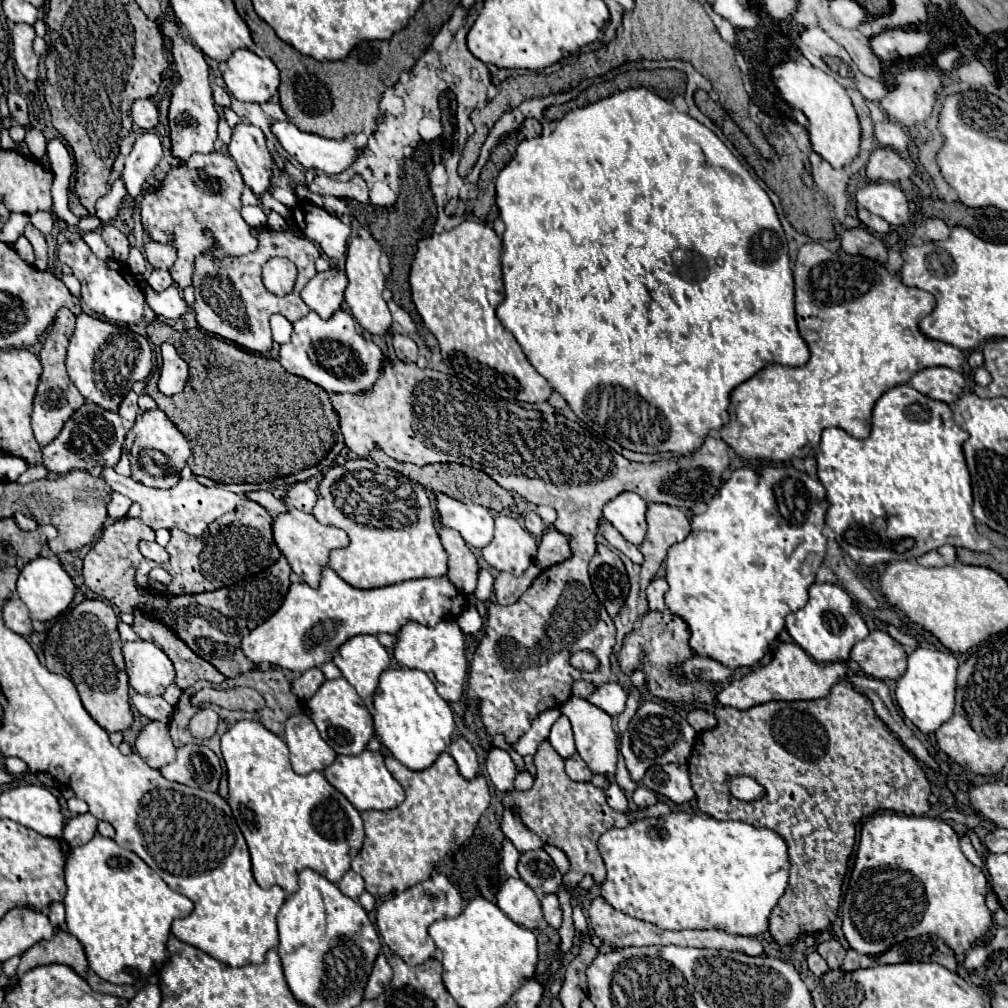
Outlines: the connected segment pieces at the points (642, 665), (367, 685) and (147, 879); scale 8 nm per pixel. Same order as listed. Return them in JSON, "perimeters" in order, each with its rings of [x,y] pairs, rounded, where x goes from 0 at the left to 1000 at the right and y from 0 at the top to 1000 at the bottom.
{"perimeters":[[[[664,605],[662,607],[642,607],[634,619],[624,627],[618,635],[618,641],[612,649],[614,663],[618,669],[626,671],[630,665],[640,667],[640,679],[642,687],[650,692],[656,692],[660,696],[693,696],[695,700],[707,698],[709,696],[709,679],[707,677],[697,677],[697,675],[688,675],[688,677],[674,677],[668,671],[668,665],[672,659],[680,657],[682,653],[689,651],[689,647],[684,643],[684,621],[680,615],[674,611],[668,611]]],[[[366,629],[346,633],[334,645],[330,657],[358,692],[374,687],[376,671],[388,661],[384,645],[372,631]]],[[[94,827],[84,839],[70,845],[64,857],[66,889],[63,893],[66,907],[66,923],[82,937],[88,960],[112,976],[136,976],[158,964],[166,950],[166,931],[174,911],[188,909],[191,895],[178,885],[172,885],[162,871],[150,863],[134,845],[116,839],[110,831]]]]}

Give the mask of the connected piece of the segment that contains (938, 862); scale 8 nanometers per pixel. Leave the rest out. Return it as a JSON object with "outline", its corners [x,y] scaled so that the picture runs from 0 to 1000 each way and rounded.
{"outline":[[[868,808],[858,813],[848,857],[836,889],[836,927],[842,938],[858,948],[878,944],[882,937],[926,927],[955,948],[983,921],[977,897],[979,871],[953,845],[951,827],[930,812]]]}

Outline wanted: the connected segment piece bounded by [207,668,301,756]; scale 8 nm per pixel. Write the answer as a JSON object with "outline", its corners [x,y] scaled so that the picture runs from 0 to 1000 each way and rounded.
{"outline":[[[269,663],[269,665],[247,665],[247,667],[243,667],[243,669],[239,669],[239,671],[233,673],[233,681],[247,681],[247,683],[251,683],[251,685],[257,685],[257,687],[261,688],[261,692],[263,692],[263,702],[259,702],[257,706],[247,708],[247,706],[223,704],[223,702],[217,702],[217,700],[211,698],[209,702],[217,708],[219,716],[217,716],[215,728],[213,728],[209,734],[205,734],[205,740],[207,740],[215,750],[219,750],[219,746],[217,746],[217,732],[219,732],[235,714],[253,714],[253,716],[261,718],[267,726],[271,726],[271,728],[275,728],[275,730],[281,730],[283,714],[299,704],[299,696],[297,696],[297,692],[289,687],[289,677],[287,677],[287,673],[283,671],[281,665],[271,665],[271,663]]]}

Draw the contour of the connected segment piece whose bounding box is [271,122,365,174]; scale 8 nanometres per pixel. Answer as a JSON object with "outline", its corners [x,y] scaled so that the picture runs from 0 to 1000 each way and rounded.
{"outline":[[[273,121],[271,133],[277,137],[279,145],[301,163],[301,167],[320,169],[322,173],[338,173],[342,171],[362,145],[354,145],[346,137],[338,139],[324,139],[314,133],[305,133],[293,127],[289,121]]]}

